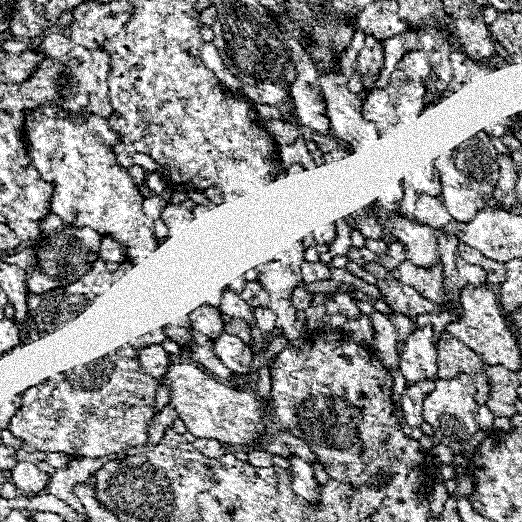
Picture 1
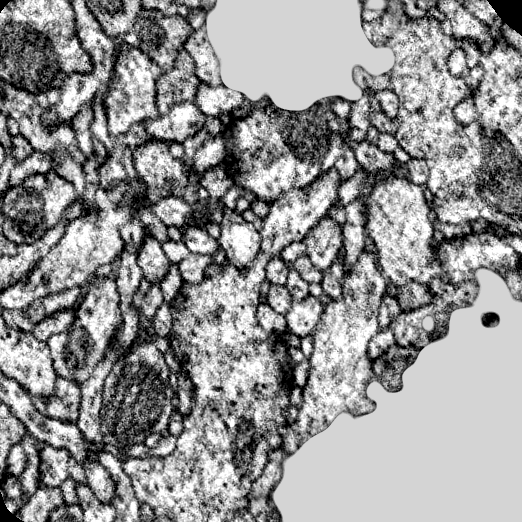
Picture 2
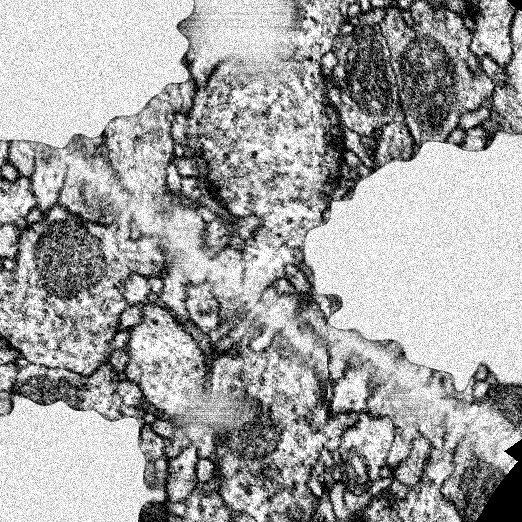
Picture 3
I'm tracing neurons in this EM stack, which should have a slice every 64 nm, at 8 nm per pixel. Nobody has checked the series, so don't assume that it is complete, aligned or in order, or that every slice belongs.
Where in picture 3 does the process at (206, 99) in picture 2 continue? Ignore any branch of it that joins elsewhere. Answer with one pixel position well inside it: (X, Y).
(332, 433)

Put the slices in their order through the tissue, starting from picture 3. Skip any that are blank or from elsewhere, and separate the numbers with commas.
3, 1, 2

